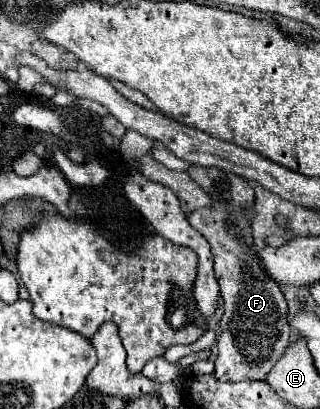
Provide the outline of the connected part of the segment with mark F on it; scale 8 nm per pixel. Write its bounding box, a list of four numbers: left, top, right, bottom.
[186,165,290,381]

